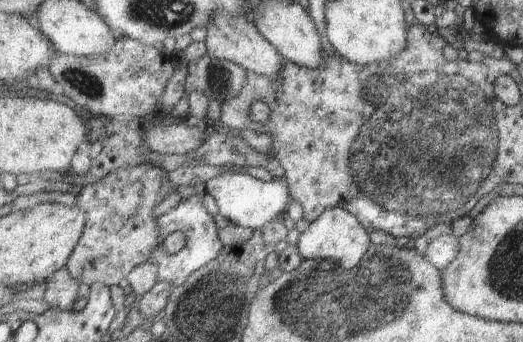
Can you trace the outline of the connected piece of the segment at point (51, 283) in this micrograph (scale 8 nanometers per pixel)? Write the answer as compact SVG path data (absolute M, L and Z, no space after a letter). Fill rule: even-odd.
M66 266L54 272L44 283L44 300L51 304L51 308L73 310L75 300L79 298L79 283L71 276Z

